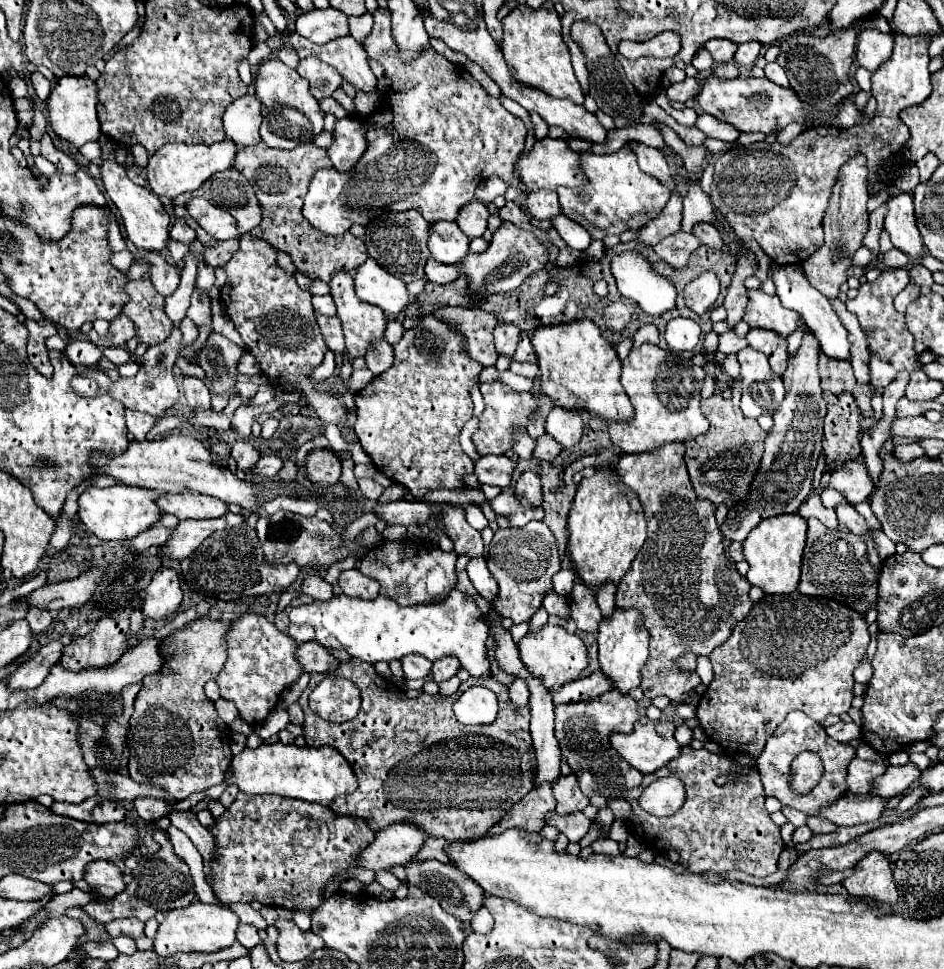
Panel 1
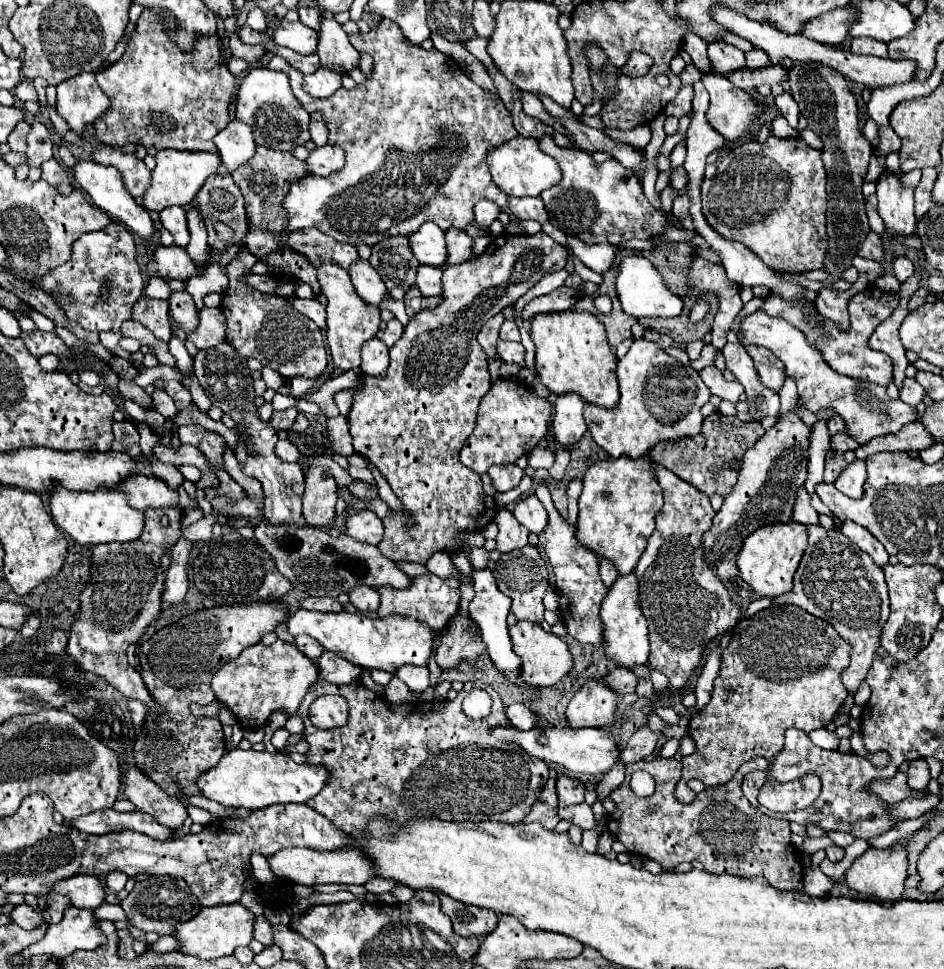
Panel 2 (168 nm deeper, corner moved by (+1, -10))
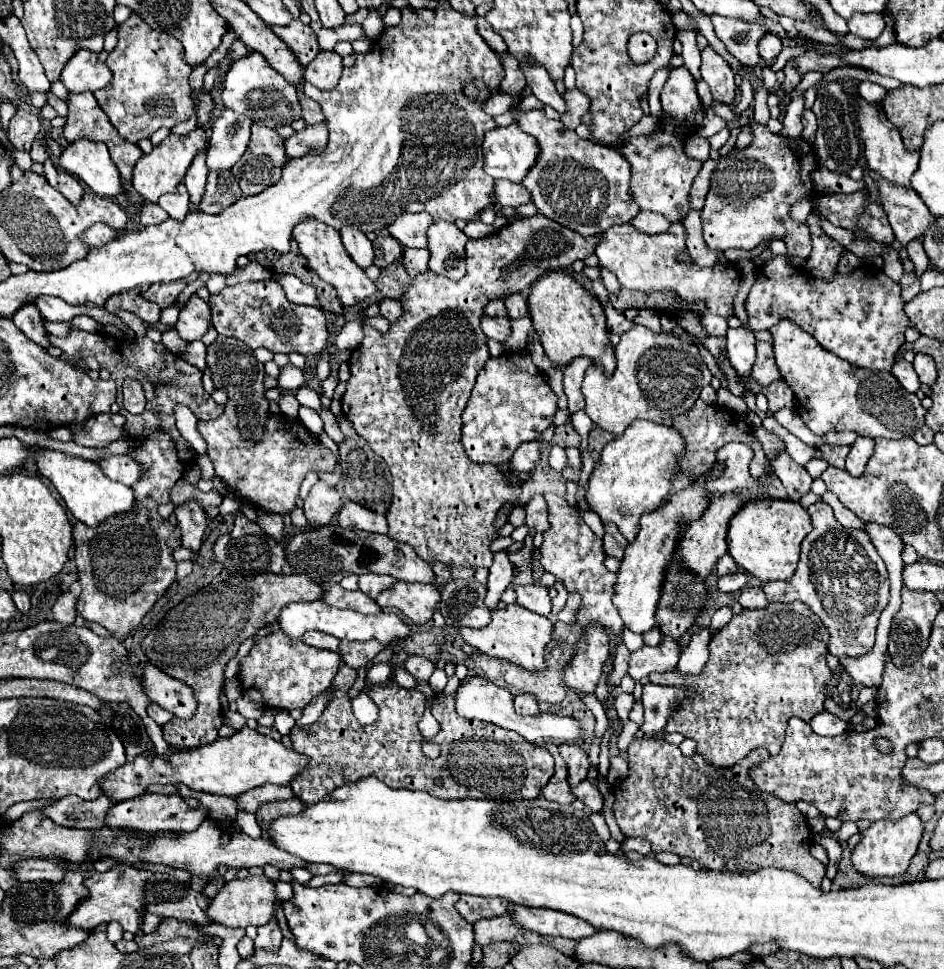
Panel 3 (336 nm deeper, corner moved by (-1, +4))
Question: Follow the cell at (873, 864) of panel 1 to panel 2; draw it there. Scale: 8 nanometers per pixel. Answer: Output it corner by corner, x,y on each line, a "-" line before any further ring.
893,845
887,849
869,847
861,857
857,857
851,865
851,869
845,873
847,887
867,893
879,901
897,901
903,895
903,881
907,879
907,847

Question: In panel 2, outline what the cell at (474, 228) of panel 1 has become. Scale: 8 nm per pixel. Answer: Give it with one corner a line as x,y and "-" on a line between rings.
447,231
445,241
447,241
447,261
443,263
441,269
457,263
465,263
471,257
473,239
465,231

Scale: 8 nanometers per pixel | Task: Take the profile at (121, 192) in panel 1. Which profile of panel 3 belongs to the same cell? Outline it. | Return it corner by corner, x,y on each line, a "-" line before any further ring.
79,139
65,147
59,157
59,165
87,183
87,187
101,197
115,197
123,193
119,171
115,169
111,155
107,153
107,145
103,143

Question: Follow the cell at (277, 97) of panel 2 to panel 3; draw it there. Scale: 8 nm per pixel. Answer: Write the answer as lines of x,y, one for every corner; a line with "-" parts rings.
251,51
251,55
235,61
225,75
223,83
223,103
227,109
243,113
251,117
253,123
263,123
267,127
277,129
279,125
291,125
301,119
301,103
299,91
291,85
279,71
275,71
261,53

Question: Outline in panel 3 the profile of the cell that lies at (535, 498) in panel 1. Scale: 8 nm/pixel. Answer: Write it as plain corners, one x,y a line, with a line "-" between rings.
533,495
531,501
525,505
525,513
527,513
527,527
531,531
547,531
549,521
547,521
547,503
543,499
543,495

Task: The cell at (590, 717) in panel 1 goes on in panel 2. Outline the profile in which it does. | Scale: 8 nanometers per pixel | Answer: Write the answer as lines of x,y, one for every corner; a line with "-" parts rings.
589,679
569,701
569,727
609,727
617,697
603,679

